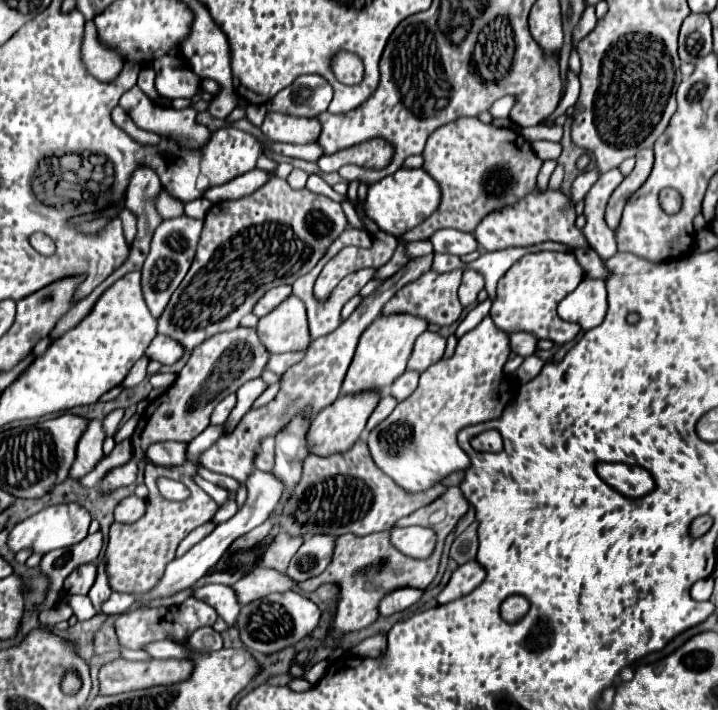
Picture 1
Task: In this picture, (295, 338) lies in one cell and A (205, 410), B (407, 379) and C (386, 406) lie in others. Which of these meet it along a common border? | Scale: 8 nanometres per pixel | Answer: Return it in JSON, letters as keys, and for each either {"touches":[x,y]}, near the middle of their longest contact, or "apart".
{"A":{"touches":[261,342]},"B":"apart","C":"apart"}

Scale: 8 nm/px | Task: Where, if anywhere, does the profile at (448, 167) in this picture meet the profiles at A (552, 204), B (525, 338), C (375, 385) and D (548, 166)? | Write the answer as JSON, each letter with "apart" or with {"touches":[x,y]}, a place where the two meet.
{"A":{"touches":[502,209]},"B":"apart","C":"apart","D":{"touches":[537,175]}}

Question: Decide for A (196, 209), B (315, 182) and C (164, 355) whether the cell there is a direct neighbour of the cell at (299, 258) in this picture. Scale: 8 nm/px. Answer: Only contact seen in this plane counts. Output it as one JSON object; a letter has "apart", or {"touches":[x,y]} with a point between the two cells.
{"A":{"touches":[207,211]},"B":{"touches":[322,195]},"C":{"touches":[174,338]}}

